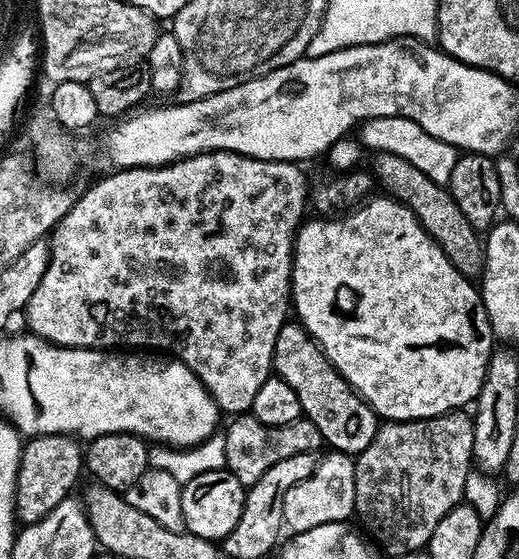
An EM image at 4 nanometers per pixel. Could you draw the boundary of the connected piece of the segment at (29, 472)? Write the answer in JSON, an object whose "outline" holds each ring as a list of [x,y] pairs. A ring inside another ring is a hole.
{"outline":[[[62,434],[31,437],[20,449],[20,469],[16,479],[17,521],[26,525],[46,518],[58,502],[69,496],[80,472],[82,476],[84,471],[84,448],[77,437]]]}

